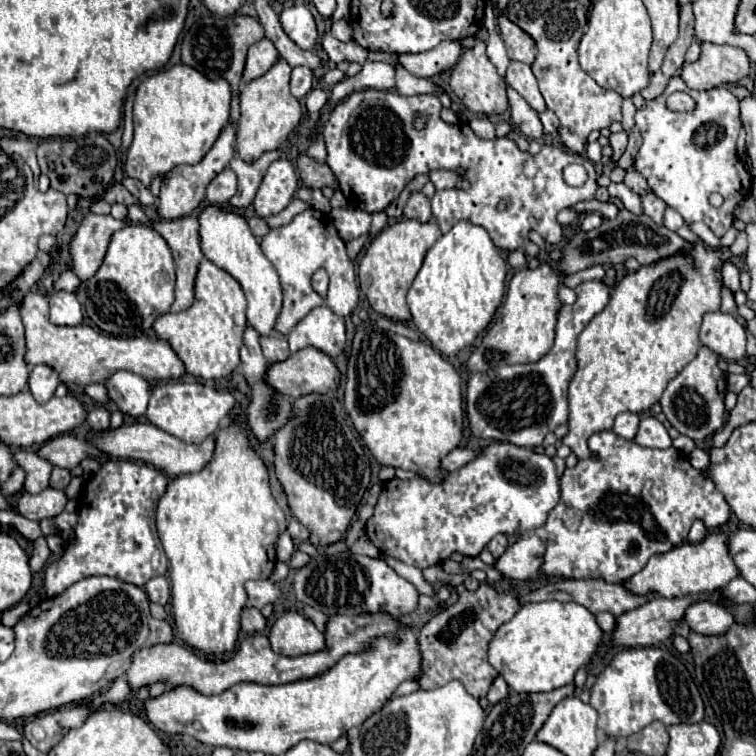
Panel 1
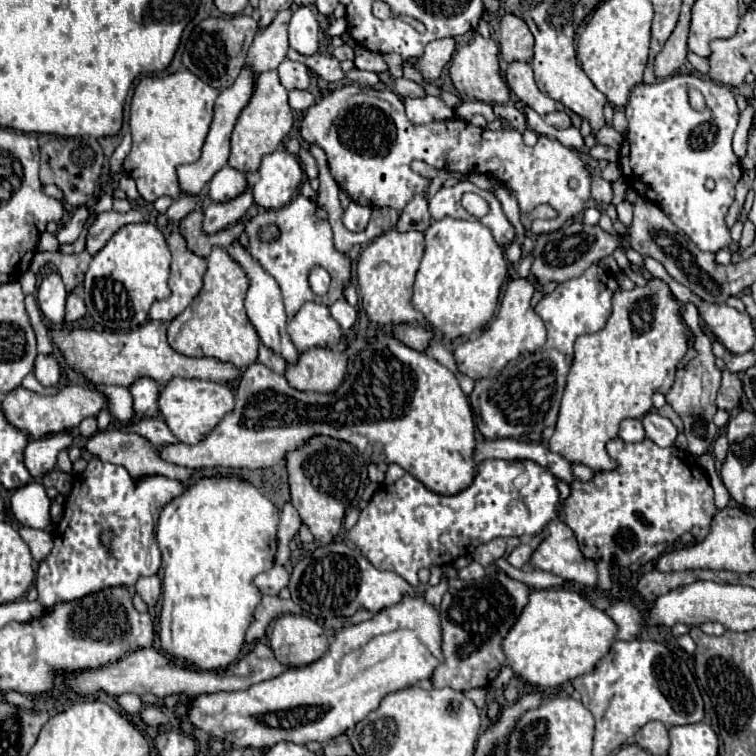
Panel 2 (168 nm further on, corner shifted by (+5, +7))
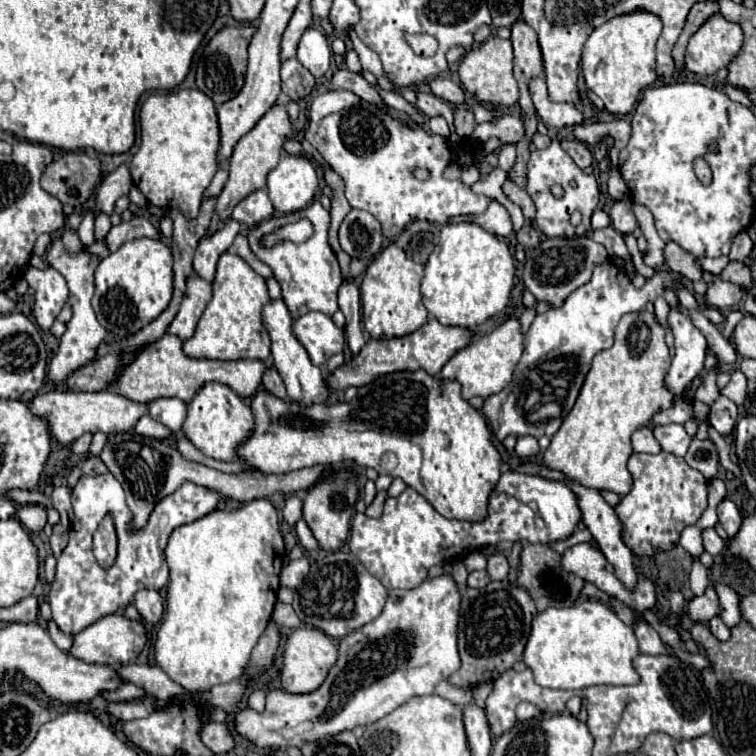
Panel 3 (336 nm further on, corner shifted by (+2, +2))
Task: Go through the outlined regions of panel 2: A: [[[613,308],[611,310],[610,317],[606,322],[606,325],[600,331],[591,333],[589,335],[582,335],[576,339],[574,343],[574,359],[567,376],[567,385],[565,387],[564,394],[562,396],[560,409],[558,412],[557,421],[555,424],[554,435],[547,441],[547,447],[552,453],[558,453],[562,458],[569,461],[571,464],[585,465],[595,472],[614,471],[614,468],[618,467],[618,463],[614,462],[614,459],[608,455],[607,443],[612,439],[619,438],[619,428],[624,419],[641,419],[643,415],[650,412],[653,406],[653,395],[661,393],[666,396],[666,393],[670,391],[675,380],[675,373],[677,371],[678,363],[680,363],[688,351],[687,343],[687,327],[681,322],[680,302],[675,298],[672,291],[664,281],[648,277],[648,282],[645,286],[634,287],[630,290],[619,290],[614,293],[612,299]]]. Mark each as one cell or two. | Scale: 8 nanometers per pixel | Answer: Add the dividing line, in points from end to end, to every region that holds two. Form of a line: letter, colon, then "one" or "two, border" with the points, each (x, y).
A: one

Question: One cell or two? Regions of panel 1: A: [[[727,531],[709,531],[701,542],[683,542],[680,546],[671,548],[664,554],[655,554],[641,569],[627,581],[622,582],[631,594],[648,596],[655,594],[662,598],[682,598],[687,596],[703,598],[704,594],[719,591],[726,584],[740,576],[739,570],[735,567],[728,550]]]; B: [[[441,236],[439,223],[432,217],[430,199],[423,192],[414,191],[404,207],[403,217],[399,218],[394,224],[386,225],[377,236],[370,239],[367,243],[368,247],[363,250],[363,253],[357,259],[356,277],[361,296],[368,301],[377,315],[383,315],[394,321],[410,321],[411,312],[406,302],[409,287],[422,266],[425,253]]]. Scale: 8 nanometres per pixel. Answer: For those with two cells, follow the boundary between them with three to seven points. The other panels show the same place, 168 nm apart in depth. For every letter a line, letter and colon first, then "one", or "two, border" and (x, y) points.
A: one
B: two, border (403, 216), (423, 222), (432, 219)

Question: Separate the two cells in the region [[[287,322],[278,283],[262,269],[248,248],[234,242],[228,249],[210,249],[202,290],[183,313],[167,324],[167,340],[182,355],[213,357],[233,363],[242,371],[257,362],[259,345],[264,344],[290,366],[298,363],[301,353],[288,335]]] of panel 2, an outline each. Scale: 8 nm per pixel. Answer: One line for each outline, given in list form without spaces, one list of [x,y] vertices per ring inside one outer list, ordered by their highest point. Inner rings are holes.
[[[234,242],[228,249],[226,249],[230,257],[234,259],[246,272],[247,279],[249,281],[249,289],[245,298],[245,309],[248,315],[248,319],[256,328],[256,332],[261,339],[261,344],[270,348],[270,351],[280,355],[286,361],[287,366],[298,363],[301,353],[299,353],[294,343],[292,343],[288,332],[287,322],[288,318],[285,313],[285,307],[283,305],[283,295],[271,275],[268,275],[264,269],[260,266],[260,263],[254,259],[254,256],[250,254],[248,248],[243,248],[239,242]]]
[[[214,247],[207,257],[203,287],[192,304],[167,324],[167,340],[174,351],[187,357],[213,357],[236,365],[242,371],[257,362],[261,339],[248,319],[245,298],[249,281],[244,269],[226,249]]]

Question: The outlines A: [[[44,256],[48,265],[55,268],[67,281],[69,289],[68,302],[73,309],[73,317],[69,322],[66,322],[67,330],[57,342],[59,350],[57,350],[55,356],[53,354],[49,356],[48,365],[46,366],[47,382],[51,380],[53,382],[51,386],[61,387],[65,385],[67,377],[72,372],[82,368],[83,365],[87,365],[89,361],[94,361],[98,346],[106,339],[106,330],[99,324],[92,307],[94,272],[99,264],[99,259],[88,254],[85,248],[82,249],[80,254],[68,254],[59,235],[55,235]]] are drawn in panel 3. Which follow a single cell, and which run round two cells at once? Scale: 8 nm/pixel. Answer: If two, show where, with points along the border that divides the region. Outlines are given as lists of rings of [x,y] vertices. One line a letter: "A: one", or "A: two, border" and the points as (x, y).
A: one

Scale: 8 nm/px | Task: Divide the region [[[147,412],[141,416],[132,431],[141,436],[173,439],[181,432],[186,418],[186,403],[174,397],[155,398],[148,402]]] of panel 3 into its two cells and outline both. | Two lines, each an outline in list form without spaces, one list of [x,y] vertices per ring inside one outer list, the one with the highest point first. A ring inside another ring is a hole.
[[[174,397],[155,398],[148,402],[147,412],[153,420],[166,426],[177,435],[181,432],[186,418],[186,403]]]
[[[144,414],[144,416],[141,416],[141,418],[137,420],[132,431],[135,431],[141,436],[147,436],[148,438],[173,439],[174,437],[174,432],[168,430],[166,426],[157,422],[157,420],[153,420],[148,414]]]

